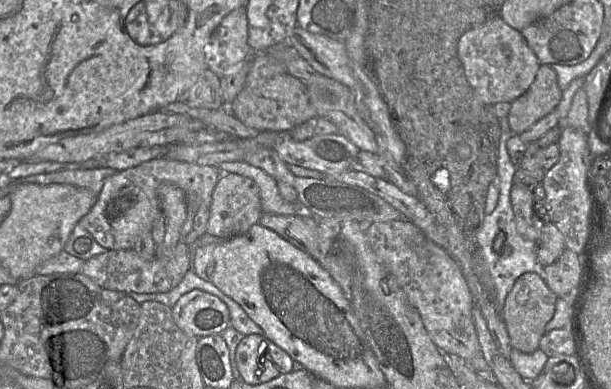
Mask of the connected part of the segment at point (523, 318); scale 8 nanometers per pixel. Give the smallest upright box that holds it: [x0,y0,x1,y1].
[501,272,557,354]

